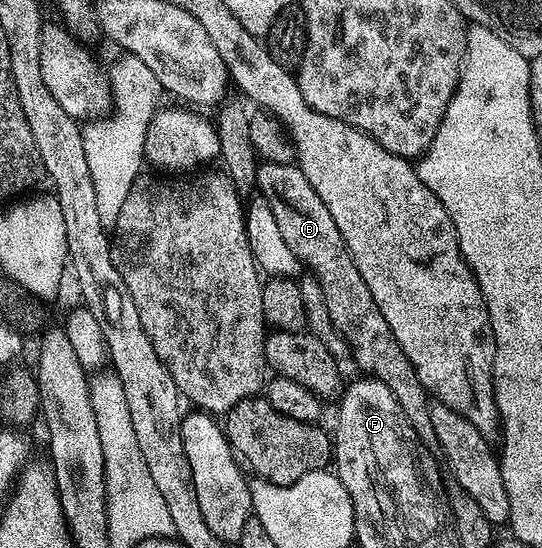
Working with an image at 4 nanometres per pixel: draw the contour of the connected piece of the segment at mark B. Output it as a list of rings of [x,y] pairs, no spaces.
[[[262,162],[258,167],[256,190],[268,200],[268,208],[272,208],[272,216],[276,216],[284,244],[292,248],[299,263],[305,269],[307,266],[310,269],[307,271],[320,284],[328,316],[332,316],[332,324],[350,346],[355,367],[362,370],[363,375],[383,382],[400,408],[404,408],[404,416],[408,416],[412,428],[416,428],[421,442],[431,448],[437,447],[430,415],[431,399],[420,384],[420,376],[416,376],[416,368],[412,368],[412,360],[404,356],[404,348],[400,348],[396,336],[392,336],[388,320],[384,320],[380,308],[376,308],[376,300],[372,300],[372,292],[368,292],[368,284],[364,284],[364,276],[360,276],[360,268],[356,268],[348,244],[340,228],[336,228],[336,220],[332,220],[332,212],[328,212],[328,204],[316,196],[316,188],[308,184],[304,172],[296,164]]]

